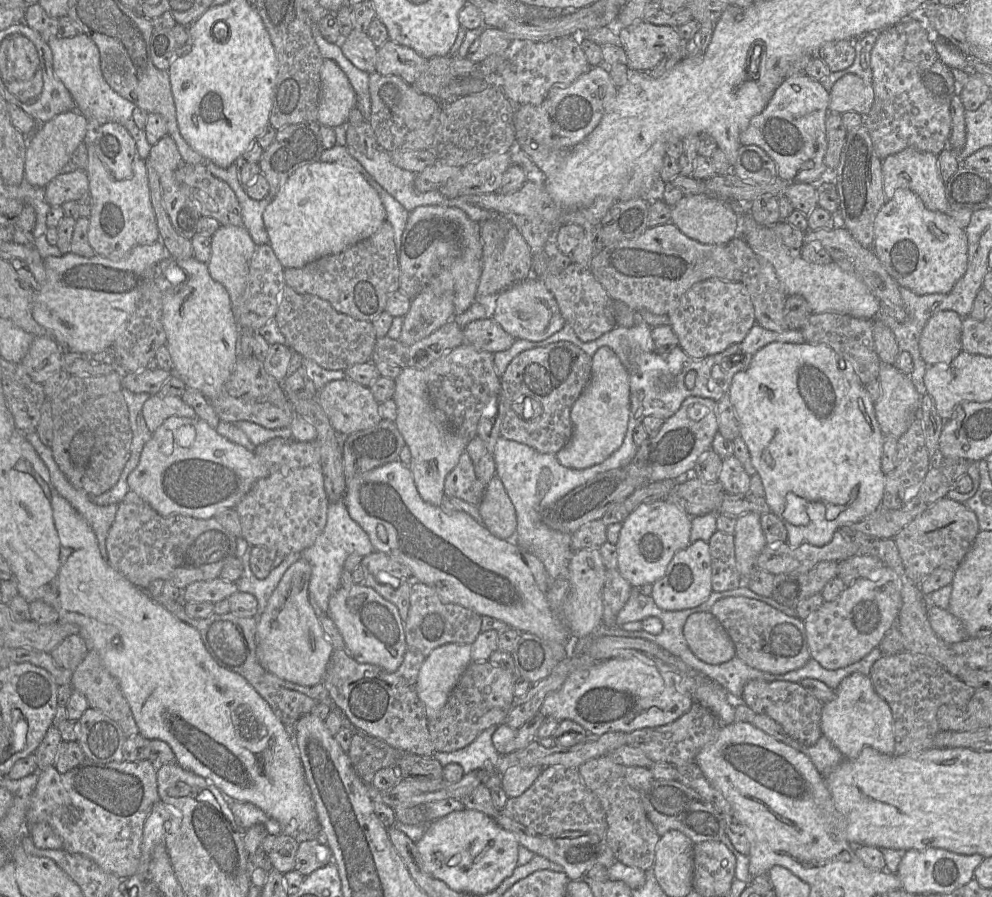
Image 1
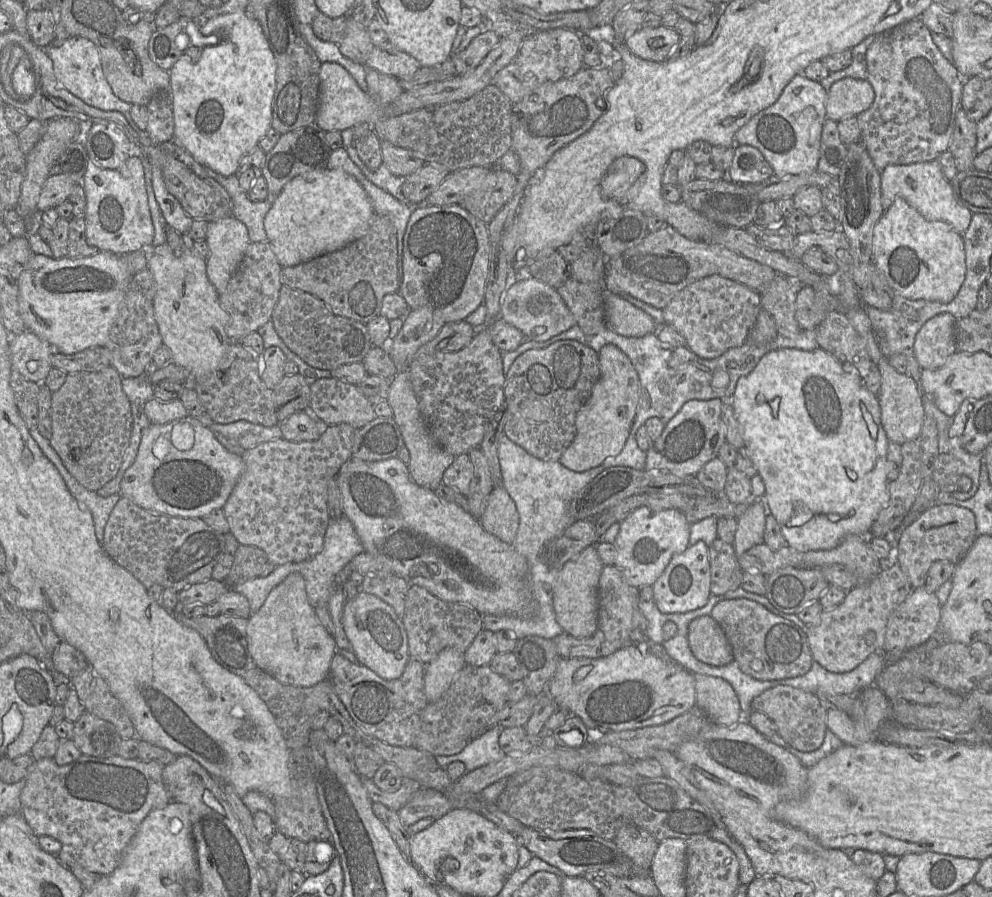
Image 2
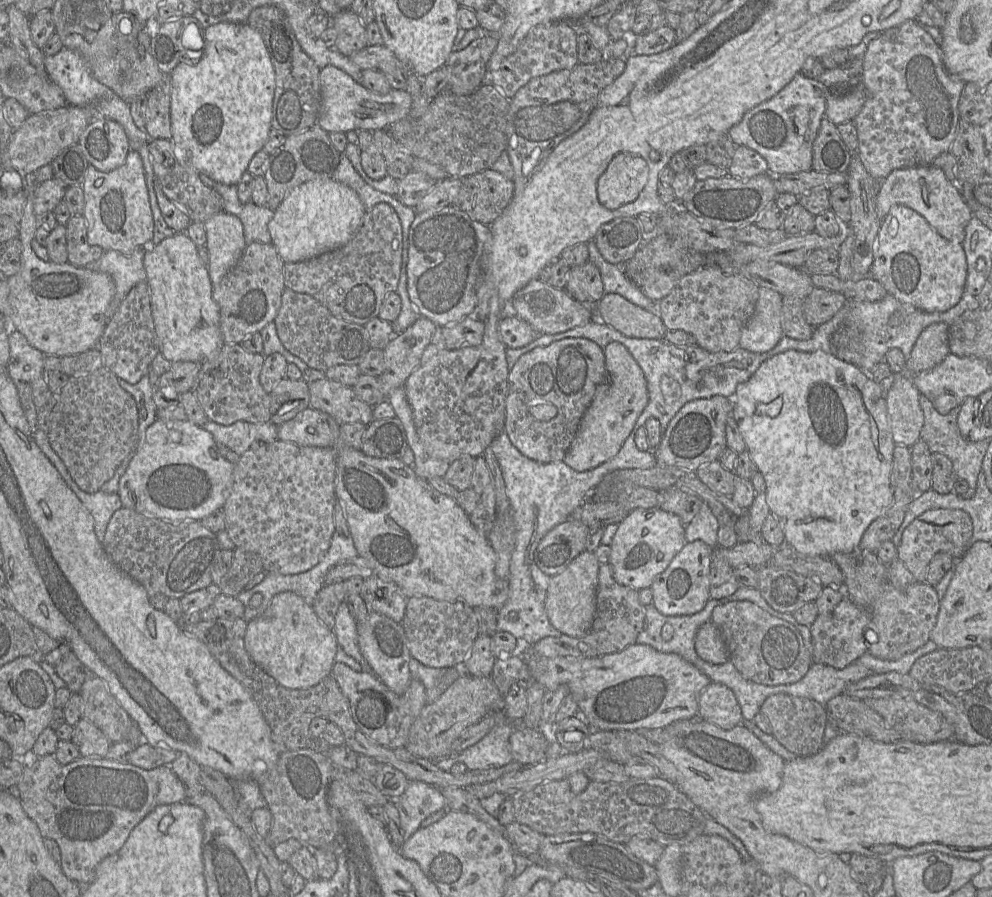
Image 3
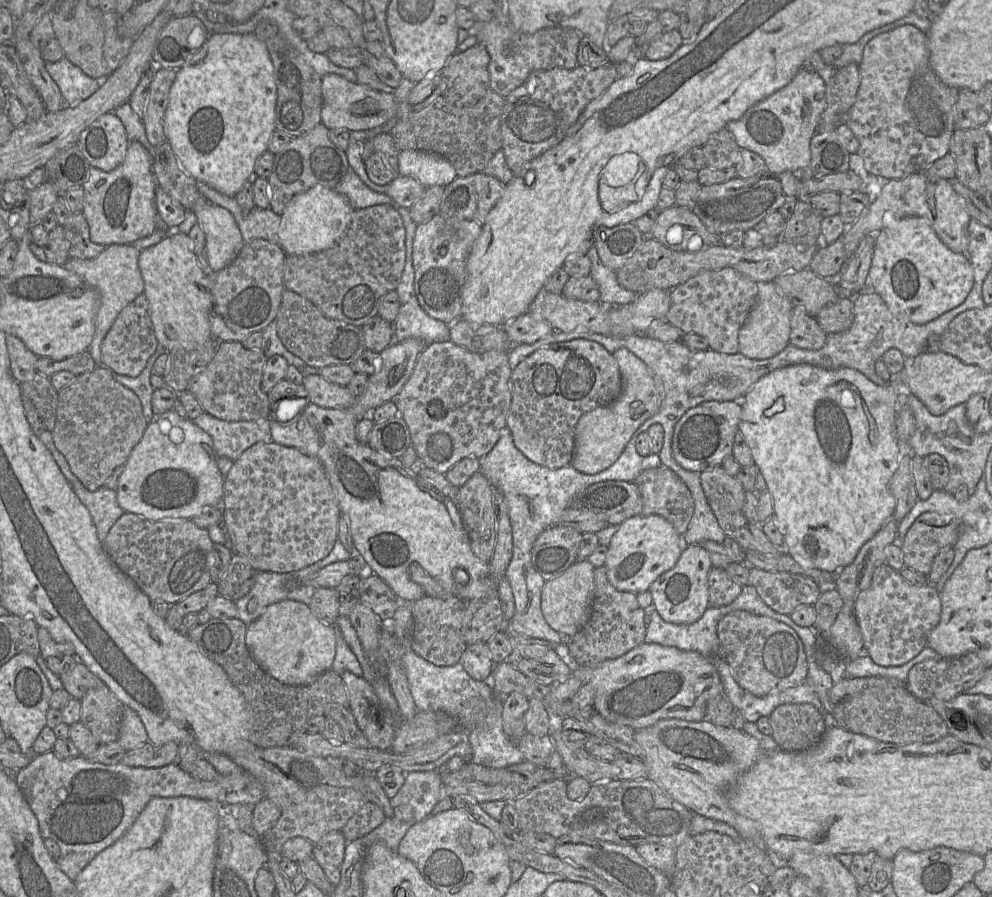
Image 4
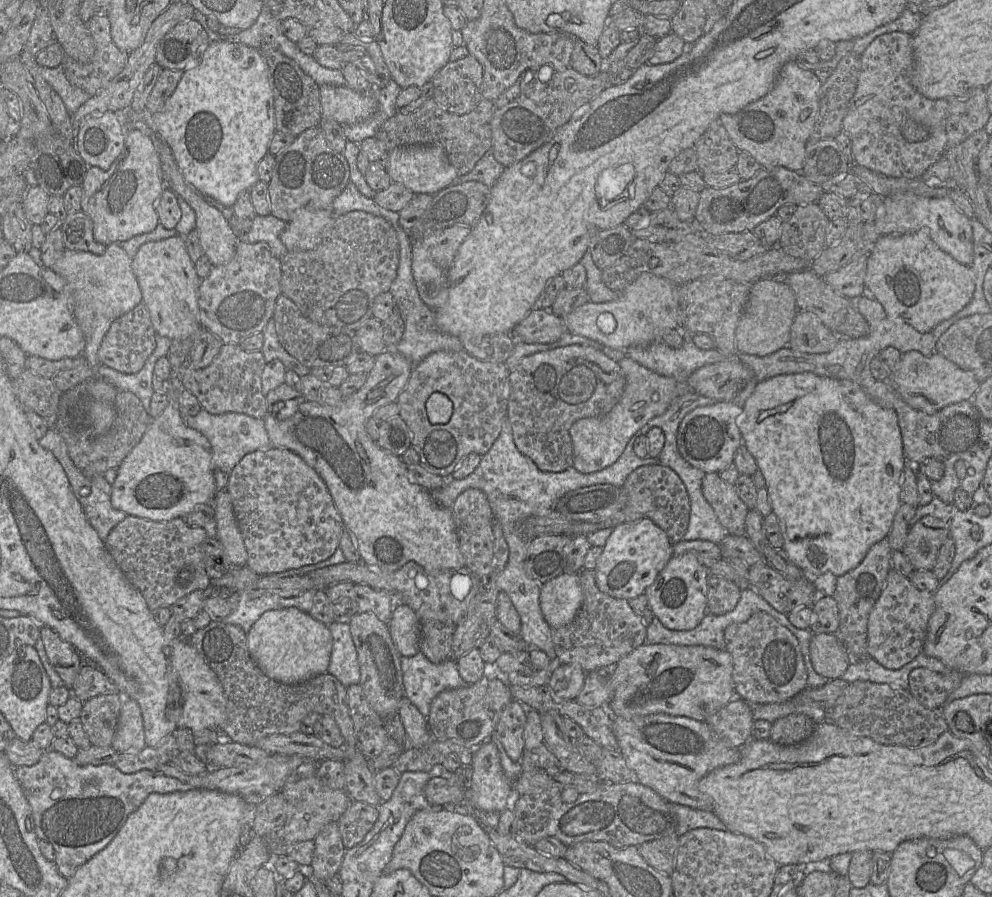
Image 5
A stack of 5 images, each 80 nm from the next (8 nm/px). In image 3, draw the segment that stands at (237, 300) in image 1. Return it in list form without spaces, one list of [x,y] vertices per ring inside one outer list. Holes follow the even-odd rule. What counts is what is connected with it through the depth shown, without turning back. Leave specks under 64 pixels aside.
[[[222,211],[204,222],[209,250],[208,272],[215,286],[237,264],[247,244],[241,220]]]

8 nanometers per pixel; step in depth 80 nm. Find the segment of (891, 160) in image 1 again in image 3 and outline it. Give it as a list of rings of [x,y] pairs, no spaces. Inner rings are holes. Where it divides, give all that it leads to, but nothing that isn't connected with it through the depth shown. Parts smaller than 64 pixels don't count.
[[[932,164],[893,170],[883,181],[877,197],[877,213],[882,220],[896,204],[907,206],[920,215],[945,239],[963,244],[966,227],[973,211],[960,193],[957,181],[949,180],[944,171]]]

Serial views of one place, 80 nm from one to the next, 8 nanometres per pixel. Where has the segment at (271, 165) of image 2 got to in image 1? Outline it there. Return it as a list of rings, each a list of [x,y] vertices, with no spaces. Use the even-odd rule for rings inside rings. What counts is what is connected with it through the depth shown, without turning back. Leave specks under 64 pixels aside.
[[[318,121],[292,124],[278,129],[274,141],[264,150],[259,162],[261,174],[264,174],[269,183],[269,195],[272,200],[286,183],[289,176],[298,168],[321,161],[320,157],[324,150]]]

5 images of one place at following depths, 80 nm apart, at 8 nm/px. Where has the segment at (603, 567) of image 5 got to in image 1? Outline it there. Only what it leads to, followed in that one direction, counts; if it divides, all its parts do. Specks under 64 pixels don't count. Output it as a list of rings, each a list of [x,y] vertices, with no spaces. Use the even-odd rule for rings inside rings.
[[[665,499],[651,503],[642,503],[623,521],[618,542],[618,571],[632,587],[640,588],[645,584],[654,584],[662,578],[669,562],[679,550],[687,548],[690,543],[692,517],[676,504]]]

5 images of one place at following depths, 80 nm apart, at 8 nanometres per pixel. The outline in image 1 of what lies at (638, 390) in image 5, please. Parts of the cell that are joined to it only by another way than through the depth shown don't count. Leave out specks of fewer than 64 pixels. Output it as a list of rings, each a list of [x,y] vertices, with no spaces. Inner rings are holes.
[[[601,347],[592,358],[591,380],[572,407],[572,437],[556,454],[558,461],[572,469],[585,469],[603,462],[622,445],[629,417],[628,372],[611,348]]]

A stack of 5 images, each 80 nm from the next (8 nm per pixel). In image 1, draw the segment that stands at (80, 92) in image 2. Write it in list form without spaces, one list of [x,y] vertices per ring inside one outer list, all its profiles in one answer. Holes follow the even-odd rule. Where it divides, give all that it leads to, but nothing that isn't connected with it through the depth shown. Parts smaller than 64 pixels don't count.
[[[79,33],[71,38],[57,35],[47,44],[53,55],[53,73],[70,92],[79,112],[90,124],[90,131],[96,131],[107,122],[118,122],[131,134],[139,157],[147,159],[151,145],[147,141],[144,129],[138,128],[134,122],[132,112],[136,105],[115,92],[105,80],[100,65],[100,52],[94,41],[84,33]]]

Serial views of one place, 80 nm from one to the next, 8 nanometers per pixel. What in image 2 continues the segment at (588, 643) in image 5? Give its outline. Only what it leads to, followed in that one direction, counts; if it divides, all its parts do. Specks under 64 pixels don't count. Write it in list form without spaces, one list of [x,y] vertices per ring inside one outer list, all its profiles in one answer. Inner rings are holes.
[[[614,565],[604,566],[599,582],[598,630],[607,641],[621,645],[616,651],[633,644],[630,638],[633,629],[648,627],[648,621],[639,609],[640,601],[639,588],[629,585]]]

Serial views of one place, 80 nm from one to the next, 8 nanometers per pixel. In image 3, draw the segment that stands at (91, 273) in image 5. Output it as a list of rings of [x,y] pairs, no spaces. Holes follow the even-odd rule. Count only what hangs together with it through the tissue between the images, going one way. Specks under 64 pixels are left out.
[[[138,247],[131,253],[115,250],[104,251],[102,256],[89,266],[92,270],[105,273],[115,285],[115,295],[107,311],[107,324],[131,289],[147,280],[143,259],[145,250]]]

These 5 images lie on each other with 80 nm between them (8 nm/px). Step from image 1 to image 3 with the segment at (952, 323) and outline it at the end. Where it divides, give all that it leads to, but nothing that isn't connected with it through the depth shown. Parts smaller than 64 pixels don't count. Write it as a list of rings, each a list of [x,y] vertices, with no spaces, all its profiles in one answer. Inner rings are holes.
[[[936,322],[927,326],[919,335],[906,368],[901,372],[912,380],[921,373],[940,364],[950,353],[949,325]]]

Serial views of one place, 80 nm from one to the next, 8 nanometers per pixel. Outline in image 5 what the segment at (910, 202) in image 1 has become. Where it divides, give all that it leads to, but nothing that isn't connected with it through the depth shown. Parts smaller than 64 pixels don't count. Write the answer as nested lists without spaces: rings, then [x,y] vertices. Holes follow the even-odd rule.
[[[928,228],[901,235],[881,235],[868,256],[865,289],[880,302],[890,319],[903,320],[921,333],[931,331],[939,323],[961,311],[972,300],[975,288],[972,267],[961,264],[943,251],[933,240]]]

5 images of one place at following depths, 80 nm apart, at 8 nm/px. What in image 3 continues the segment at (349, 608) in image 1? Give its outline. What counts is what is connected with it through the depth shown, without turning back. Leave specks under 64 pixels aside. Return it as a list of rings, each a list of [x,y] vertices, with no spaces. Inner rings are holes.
[[[370,611],[366,620],[357,623],[357,633],[361,654],[377,678],[397,695],[404,694],[412,680],[409,668],[412,656],[403,625],[378,612]]]

